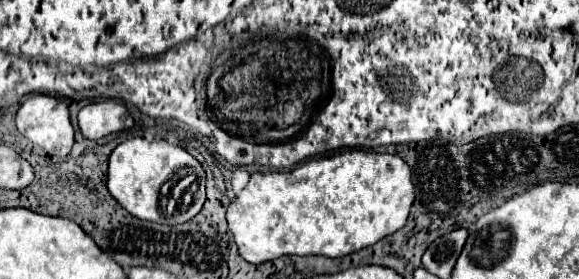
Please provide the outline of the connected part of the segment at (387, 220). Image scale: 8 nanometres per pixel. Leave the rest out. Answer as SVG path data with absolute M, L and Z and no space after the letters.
M352 149L330 157L310 159L290 171L254 173L248 185L230 203L226 219L238 245L238 253L248 263L264 263L282 255L342 257L370 247L386 235L402 229L408 221L414 199L416 193L412 185L412 173L406 161L390 153Z

